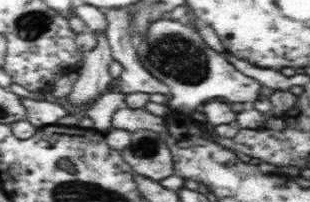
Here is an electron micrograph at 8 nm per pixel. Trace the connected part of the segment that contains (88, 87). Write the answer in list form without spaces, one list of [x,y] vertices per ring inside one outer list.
[[[96,35],[96,40],[96,46],[84,52],[79,79],[75,81],[73,90],[67,97],[73,106],[89,105],[107,91],[107,86],[112,81],[107,70],[112,63],[107,36]]]

